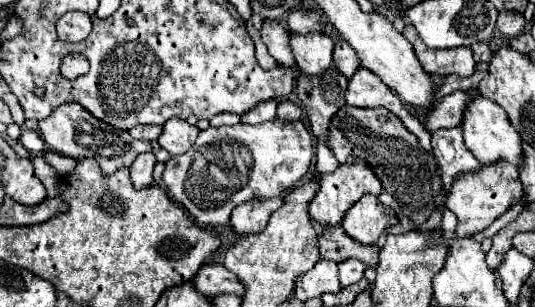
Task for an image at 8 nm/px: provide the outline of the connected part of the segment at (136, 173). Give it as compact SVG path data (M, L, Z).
M153 152L139 154L133 164L131 164L131 182L137 190L151 186L153 184L153 166L155 166L155 156Z

